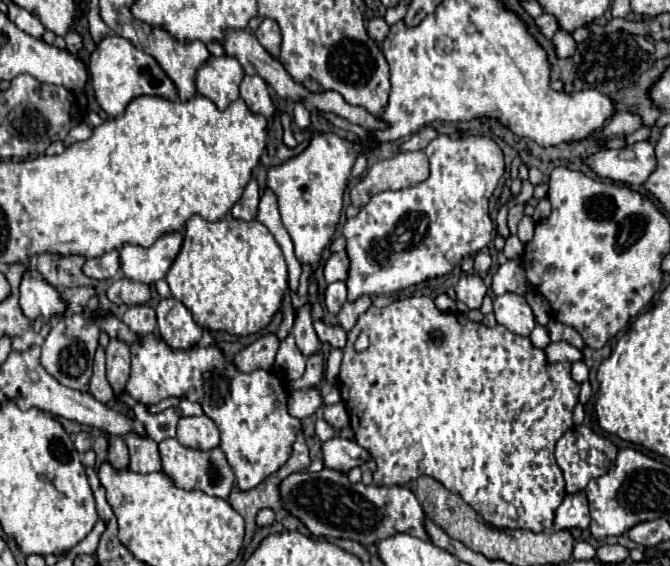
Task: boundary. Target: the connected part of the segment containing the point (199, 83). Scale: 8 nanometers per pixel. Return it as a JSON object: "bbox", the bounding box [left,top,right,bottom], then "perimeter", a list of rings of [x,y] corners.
{"bbox":[196,57,244,109],"perimeter":[[[210,57],[196,73],[196,89],[200,95],[214,101],[218,109],[226,109],[238,99],[242,77],[244,69],[236,57]]]}

